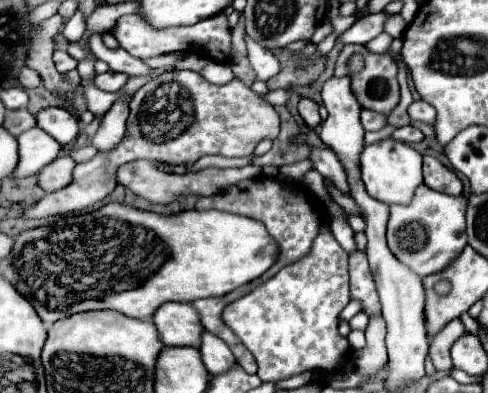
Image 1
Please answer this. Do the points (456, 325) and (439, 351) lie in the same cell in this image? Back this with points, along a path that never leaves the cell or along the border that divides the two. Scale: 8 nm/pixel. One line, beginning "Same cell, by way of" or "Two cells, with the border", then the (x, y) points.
Same cell, by way of (448, 338)

